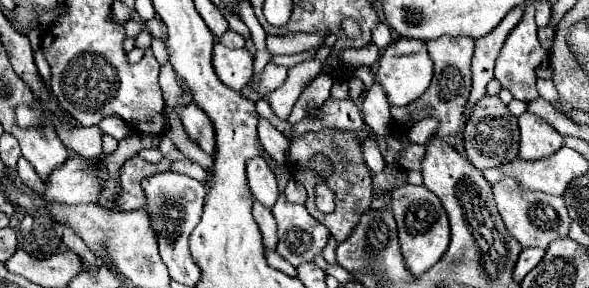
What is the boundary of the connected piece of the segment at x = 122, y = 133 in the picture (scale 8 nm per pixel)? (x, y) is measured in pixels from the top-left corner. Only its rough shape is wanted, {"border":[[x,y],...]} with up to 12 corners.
{"border":[[105,117],[99,123],[117,141],[133,135],[119,117]]}

